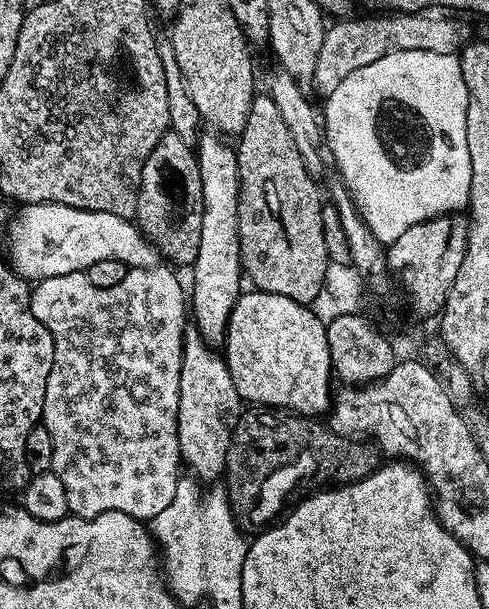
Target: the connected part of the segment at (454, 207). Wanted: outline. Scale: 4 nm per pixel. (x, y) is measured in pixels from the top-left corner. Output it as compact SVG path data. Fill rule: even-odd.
M412 49L411 51L393 51L384 57L380 57L376 61L372 61L372 65L364 65L364 69L356 69L356 73L351 73L349 77L344 77L344 81L340 81L340 85L336 85L336 89L330 95L325 96L326 111L324 107L324 143L334 154L334 163L338 166L338 171L342 174L341 182L347 191L350 192L350 198L354 200L358 206L358 212L362 215L362 220L371 233L376 236L383 245L389 245L396 241L396 237L400 237L400 233L404 233L404 229L409 229L411 225L416 225L420 221L428 221L437 215L445 215L447 213L458 213L469 204L470 201L470 158L468 157L468 133L466 132L466 114L468 113L468 89L464 85L464 73L460 73L460 61L458 55L449 55L448 53L424 53L420 49Z

